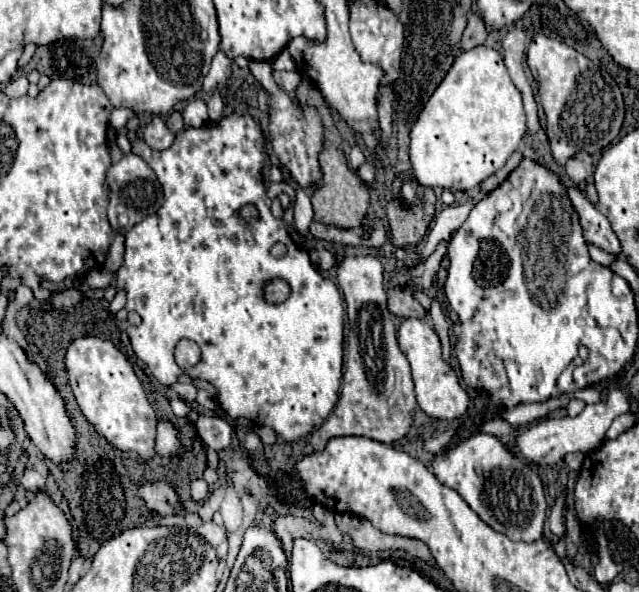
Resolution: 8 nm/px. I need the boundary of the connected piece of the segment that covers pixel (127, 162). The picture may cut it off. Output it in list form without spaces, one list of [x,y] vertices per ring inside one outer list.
[[[133,153],[123,155],[119,163],[113,163],[107,169],[105,183],[109,189],[107,215],[109,215],[111,229],[115,233],[129,231],[135,223],[139,223],[147,215],[153,215],[163,205],[163,189],[161,189],[161,183],[157,181],[157,177],[153,175],[153,169],[141,157],[137,157]]]

